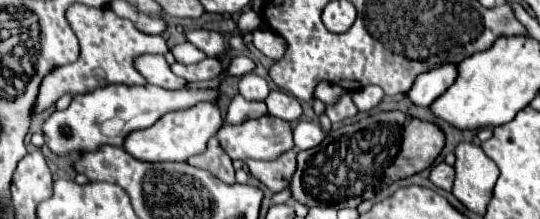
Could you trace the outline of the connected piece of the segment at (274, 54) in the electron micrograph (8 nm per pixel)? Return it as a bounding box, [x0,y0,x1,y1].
[253,29,285,59]

